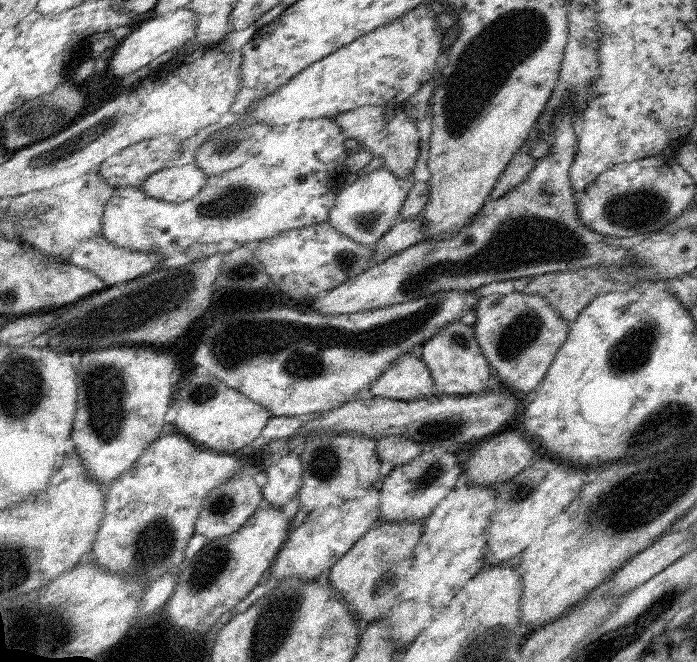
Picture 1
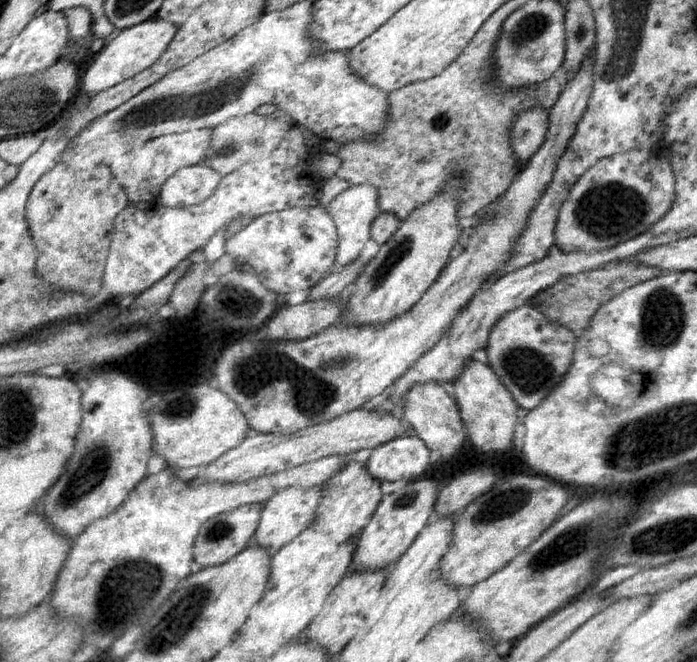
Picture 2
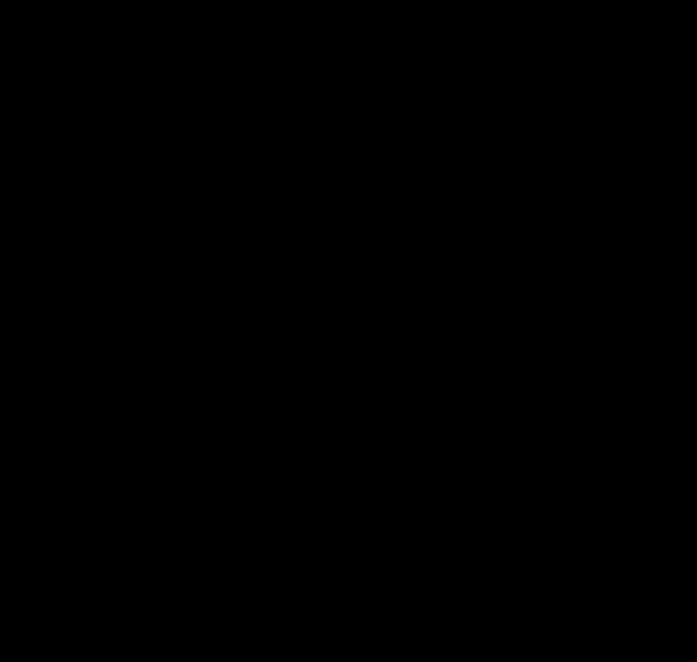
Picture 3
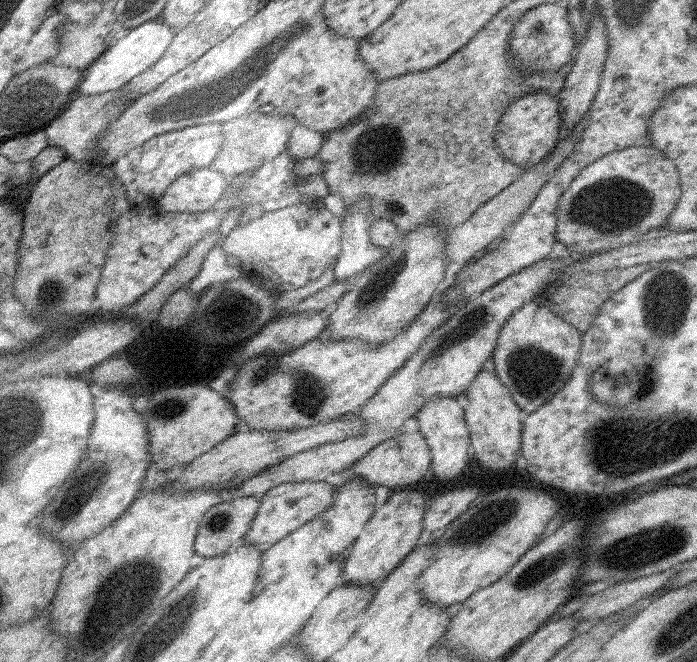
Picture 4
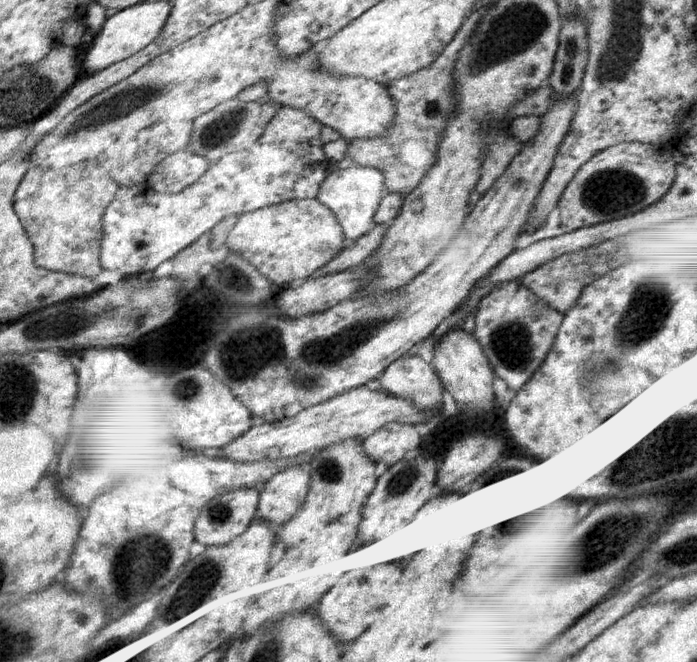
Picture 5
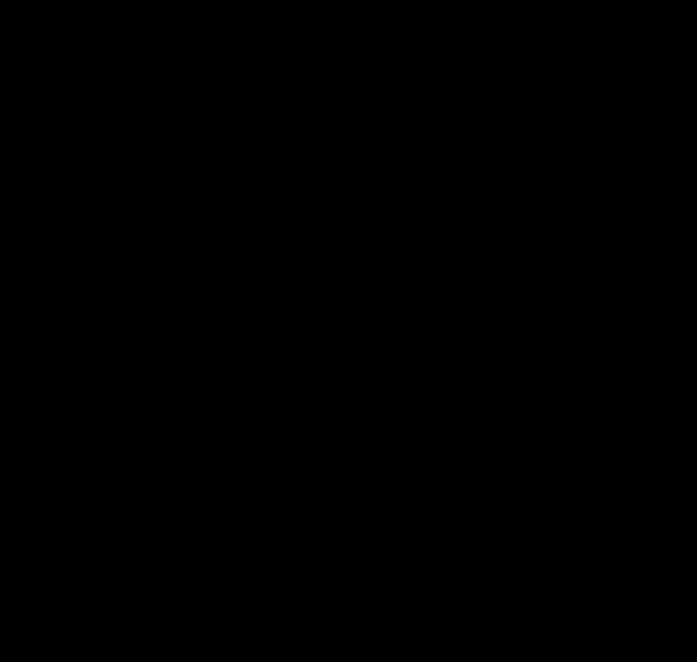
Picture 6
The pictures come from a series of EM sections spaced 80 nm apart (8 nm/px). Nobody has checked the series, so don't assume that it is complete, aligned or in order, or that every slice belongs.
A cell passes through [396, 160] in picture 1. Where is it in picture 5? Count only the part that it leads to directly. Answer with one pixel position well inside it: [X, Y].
[213, 68]

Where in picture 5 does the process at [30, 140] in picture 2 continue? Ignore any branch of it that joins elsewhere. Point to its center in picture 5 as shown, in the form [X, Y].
[3, 143]

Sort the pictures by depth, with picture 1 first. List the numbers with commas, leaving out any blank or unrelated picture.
1, 5, 2, 4

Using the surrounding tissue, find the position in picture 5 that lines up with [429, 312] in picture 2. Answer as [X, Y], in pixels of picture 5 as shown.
[427, 296]

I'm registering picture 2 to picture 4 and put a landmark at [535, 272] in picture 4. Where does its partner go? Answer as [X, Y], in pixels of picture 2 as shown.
[530, 276]

